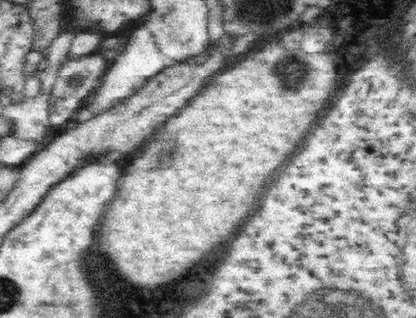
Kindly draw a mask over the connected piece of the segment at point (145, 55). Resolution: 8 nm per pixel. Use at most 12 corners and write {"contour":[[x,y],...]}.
{"contour":[[149,28],[133,31],[63,134],[131,97],[166,63]]}

